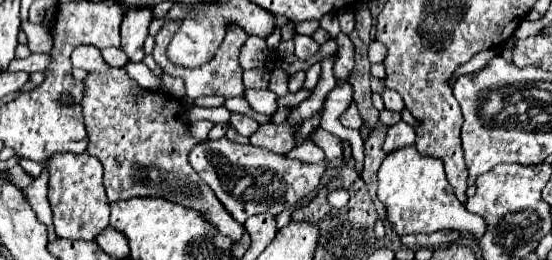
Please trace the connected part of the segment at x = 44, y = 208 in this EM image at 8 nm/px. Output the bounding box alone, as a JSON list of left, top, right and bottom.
[22,168,57,241]

